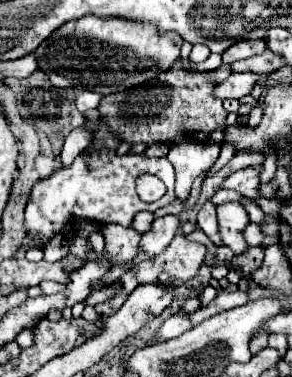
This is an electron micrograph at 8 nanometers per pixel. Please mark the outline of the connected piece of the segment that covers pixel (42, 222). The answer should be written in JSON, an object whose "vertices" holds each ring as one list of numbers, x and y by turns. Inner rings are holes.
{"vertices":[[85,150,83,154,77,156,77,160,69,168,61,168,59,172,39,180,33,186,25,208,25,228,31,236,39,236,43,244,47,244,51,236,63,232,65,226,81,218,95,220,99,224,115,222,121,226,131,226,135,214,143,210,157,212,159,208,167,206,175,198,173,184,175,184,173,166,165,156,163,158,147,158,143,154,117,156,115,150],[141,172,155,174,159,180,165,182,167,194,161,200,153,204,141,202,141,198,135,192,135,178]]}

